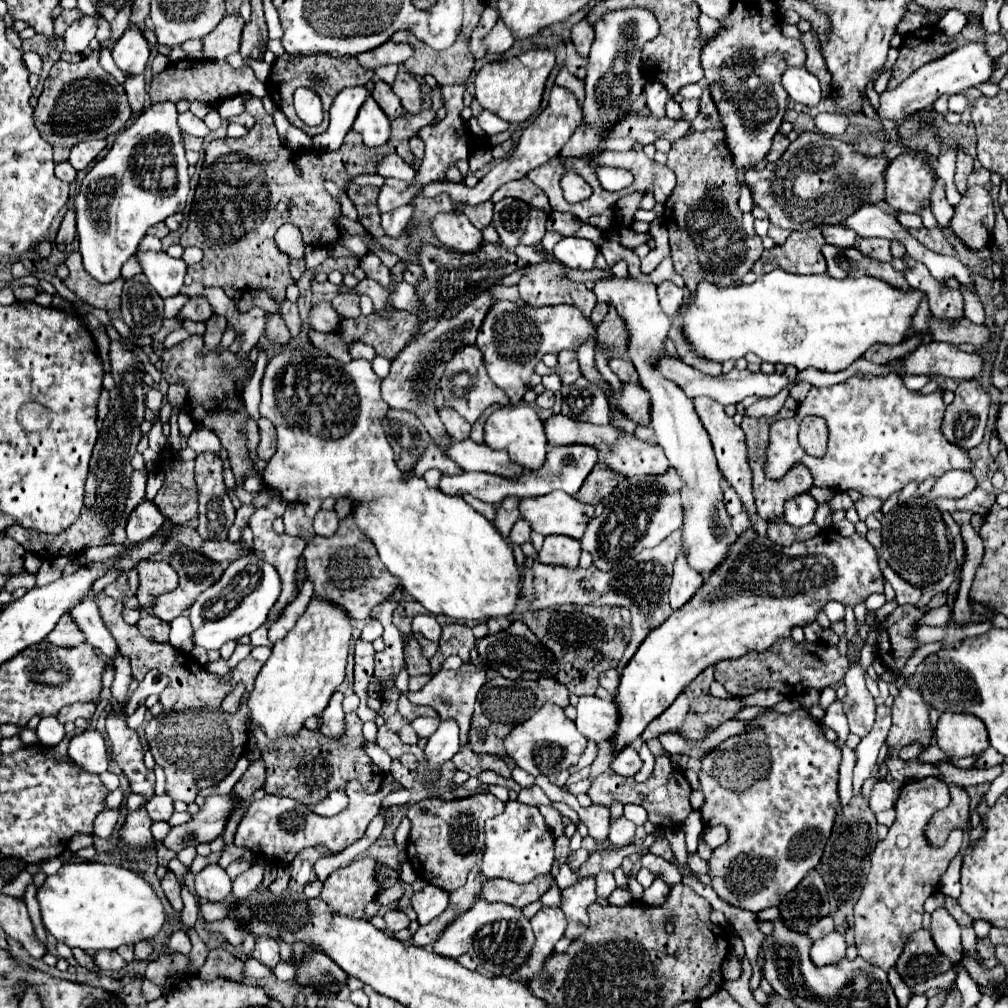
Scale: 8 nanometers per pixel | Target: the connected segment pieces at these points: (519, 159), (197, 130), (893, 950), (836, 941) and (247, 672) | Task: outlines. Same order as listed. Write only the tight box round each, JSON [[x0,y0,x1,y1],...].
[[444,88,580,214],[178,112,208,138],[854,778,962,972],[810,932,846,966],[234,656,260,696]]

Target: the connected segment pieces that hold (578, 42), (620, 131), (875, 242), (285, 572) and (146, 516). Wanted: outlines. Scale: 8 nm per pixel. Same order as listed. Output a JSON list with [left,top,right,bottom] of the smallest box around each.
[[570,20,594,56],[604,114,684,150],[856,238,892,260],[248,500,306,622],[126,500,164,544]]

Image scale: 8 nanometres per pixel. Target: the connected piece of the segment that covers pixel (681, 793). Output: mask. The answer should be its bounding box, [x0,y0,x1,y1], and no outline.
[588,756,692,828]

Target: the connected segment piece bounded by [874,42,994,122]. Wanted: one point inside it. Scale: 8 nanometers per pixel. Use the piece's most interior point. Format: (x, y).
(964, 68)

